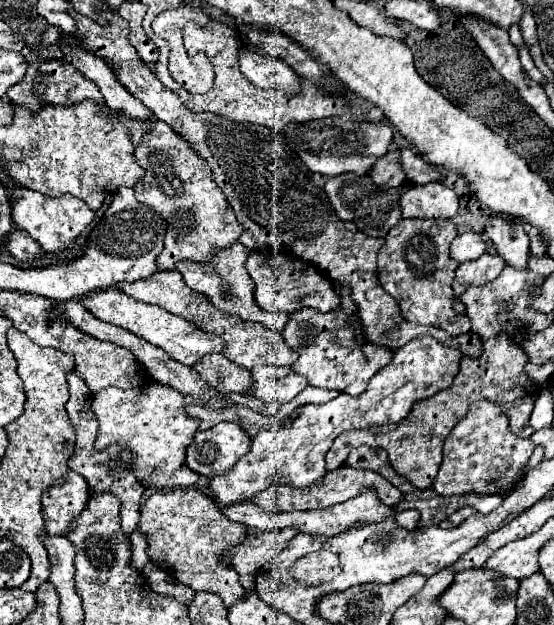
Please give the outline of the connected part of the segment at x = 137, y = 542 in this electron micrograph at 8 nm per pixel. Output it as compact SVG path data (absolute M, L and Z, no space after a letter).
M138 529L132 533L132 567L136 569L136 573L142 573L144 563L150 561L150 557L146 555L146 545L142 535L138 533Z

